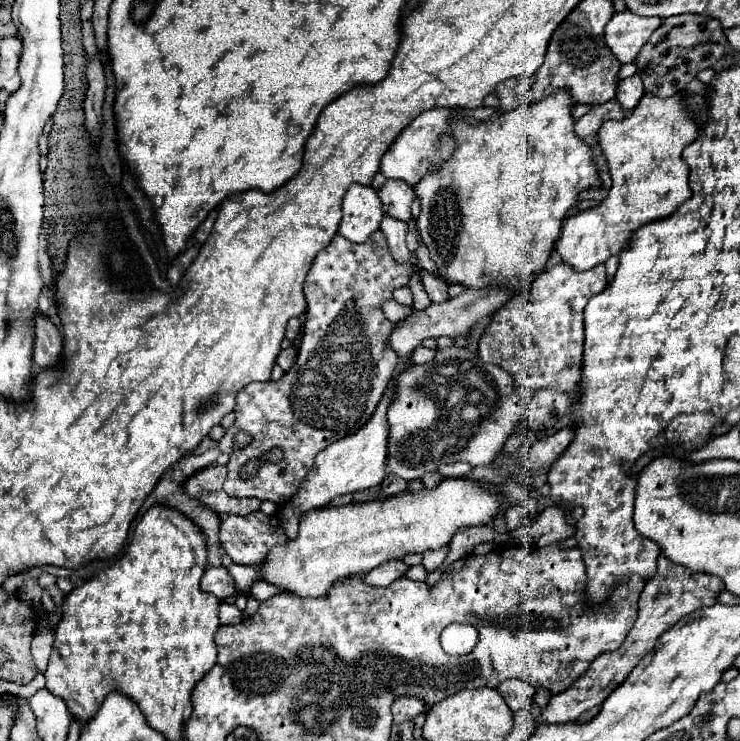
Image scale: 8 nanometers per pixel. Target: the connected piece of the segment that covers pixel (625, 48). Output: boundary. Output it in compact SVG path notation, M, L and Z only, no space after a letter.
M621 11L611 17L605 25L605 43L621 63L635 61L641 47L647 43L651 33L661 25L661 19L641 17L631 11Z

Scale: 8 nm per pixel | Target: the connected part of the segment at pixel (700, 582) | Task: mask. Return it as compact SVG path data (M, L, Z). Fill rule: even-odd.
M665 555L659 557L659 567L657 573L653 575L653 579L647 581L641 599L639 599L639 617L633 625L633 629L629 631L625 643L621 649L599 655L591 667L587 669L585 675L581 675L581 679L577 679L577 683L573 683L573 687L569 687L567 691L563 691L561 695L553 695L549 705L543 709L541 713L541 721L545 723L569 723L575 721L585 709L597 707L601 705L611 691L615 691L625 677L633 671L633 667L649 653L653 651L657 639L669 631L671 627L675 627L677 621L685 619L687 615L691 615L693 611L713 605L717 603L719 593L723 591L723 583L721 579L713 577L713 575L701 575L695 571L689 571L683 565L677 565L673 561L669 561Z

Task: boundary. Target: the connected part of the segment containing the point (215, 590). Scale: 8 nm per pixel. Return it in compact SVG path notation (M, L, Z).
M225 567L207 569L201 577L201 591L215 595L219 601L233 595L233 591L235 591L233 587L235 587L235 581L231 579L231 575L227 573Z

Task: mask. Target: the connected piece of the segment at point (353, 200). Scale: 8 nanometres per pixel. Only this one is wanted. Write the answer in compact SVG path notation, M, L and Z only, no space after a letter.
M351 185L343 197L343 217L339 233L353 243L365 243L379 229L383 207L377 191L369 185Z

